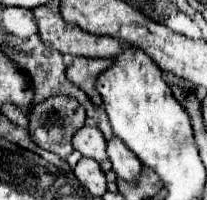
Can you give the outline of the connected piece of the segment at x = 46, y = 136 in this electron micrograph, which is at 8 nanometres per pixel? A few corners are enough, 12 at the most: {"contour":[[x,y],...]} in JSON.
{"contour":[[72,96],[34,104],[32,142],[66,160],[86,110]]}

